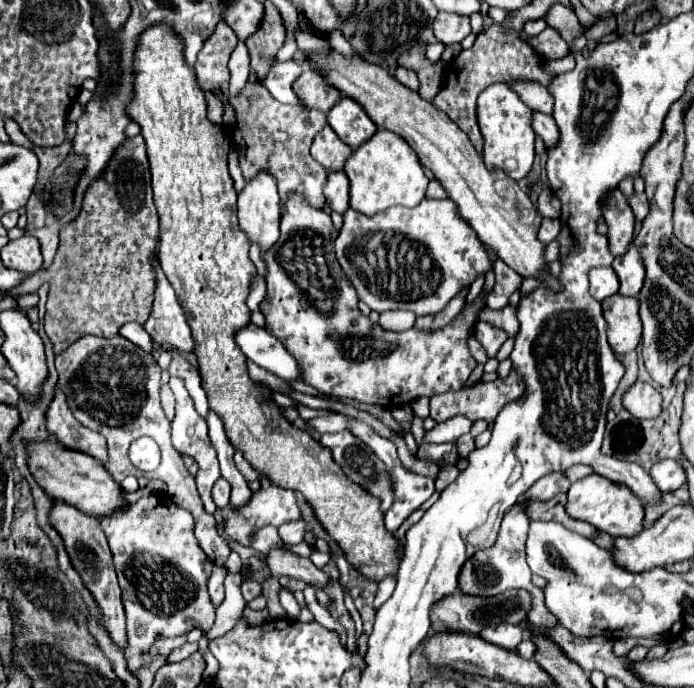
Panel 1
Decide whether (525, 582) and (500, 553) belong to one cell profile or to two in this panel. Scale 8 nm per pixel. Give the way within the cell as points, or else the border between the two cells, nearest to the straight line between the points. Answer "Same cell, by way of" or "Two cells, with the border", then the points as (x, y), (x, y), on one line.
Same cell, by way of (507, 567)

